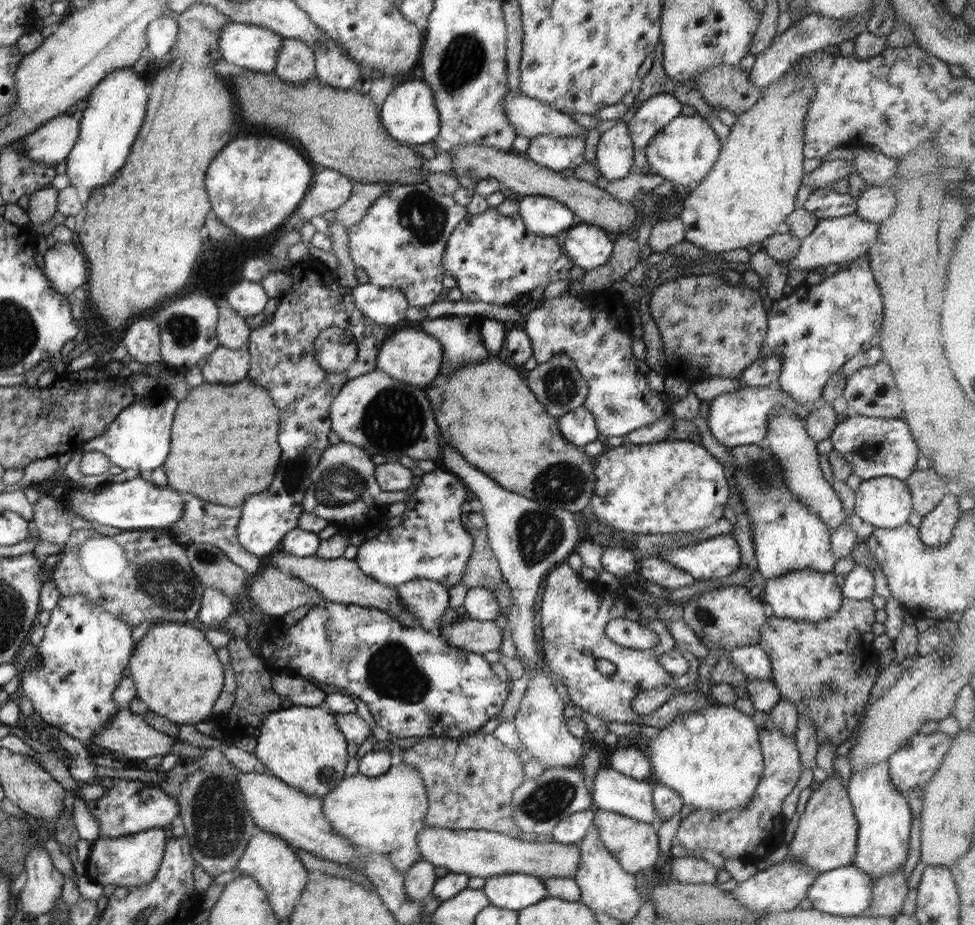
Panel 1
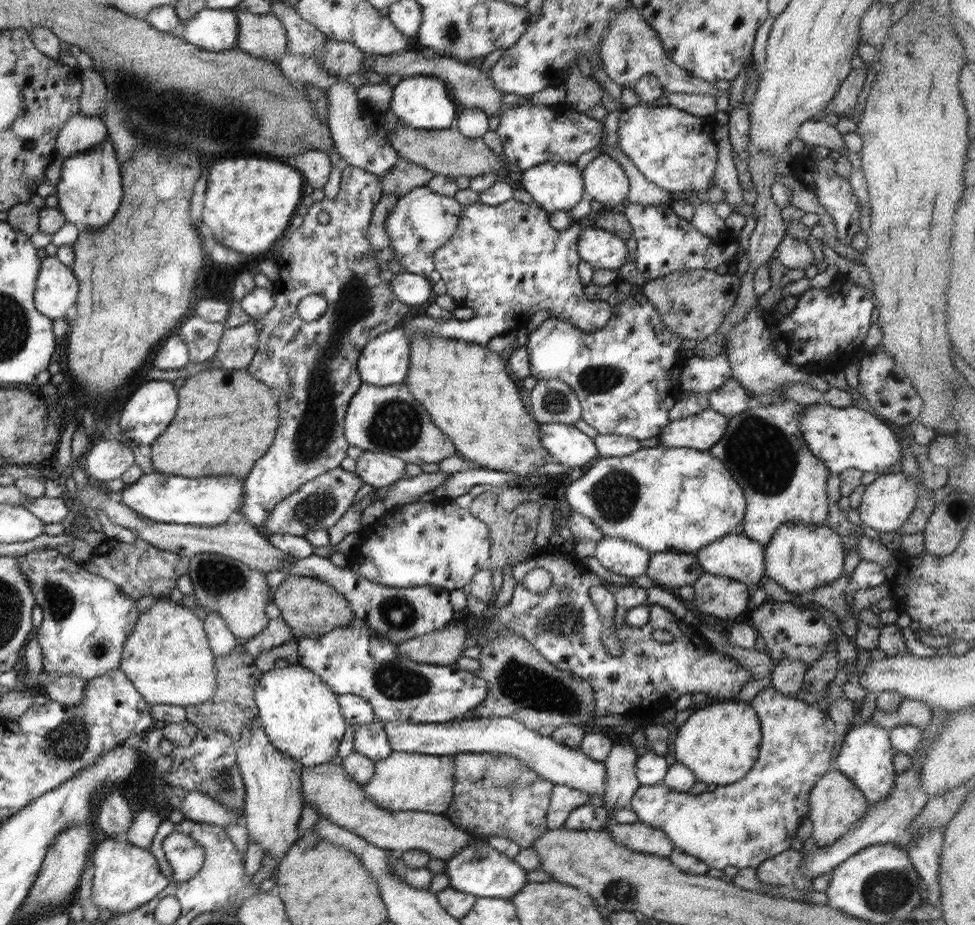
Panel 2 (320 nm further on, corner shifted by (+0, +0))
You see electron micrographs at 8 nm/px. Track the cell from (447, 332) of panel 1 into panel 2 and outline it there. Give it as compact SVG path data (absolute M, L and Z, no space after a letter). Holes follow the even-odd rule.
M514 198L499 204L498 206L490 206L489 204L484 204L482 201L478 200L474 204L465 205L465 209L462 211L461 219L458 223L457 231L454 236L446 243L444 246L438 248L434 251L434 268L441 275L441 279L446 283L447 293L455 298L458 306L472 308L474 311L472 318L468 320L459 320L452 315L452 318L446 322L436 321L428 315L418 315L412 314L404 322L403 327L406 329L407 333L413 335L418 331L422 331L425 335L430 335L431 337L446 337L453 338L456 340L463 340L464 342L472 342L472 344L485 345L487 342L494 338L495 336L501 335L502 333L515 332L521 327L525 327L530 317L538 310L548 310L549 316L557 318L558 320L563 320L573 324L576 328L586 332L594 332L604 328L606 323L612 314L611 304L608 304L603 300L590 300L590 297L586 296L585 284L581 281L580 275L578 273L578 266L580 264L581 258L578 254L577 242L580 236L580 225L578 222L573 222L567 229L557 230L554 229L549 223L549 212L545 211L538 204L526 204L522 201L516 200Z

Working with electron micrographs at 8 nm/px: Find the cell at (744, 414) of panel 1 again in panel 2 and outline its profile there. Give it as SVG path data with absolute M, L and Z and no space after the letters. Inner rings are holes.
M708 408L692 416L671 420L657 438L666 448L693 448L704 452L722 440L728 424L728 417Z

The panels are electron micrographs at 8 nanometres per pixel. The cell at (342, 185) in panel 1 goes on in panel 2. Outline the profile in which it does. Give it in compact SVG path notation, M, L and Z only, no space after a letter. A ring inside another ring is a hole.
M308 149L294 156L287 156L286 164L300 171L305 182L314 189L323 189L331 173L328 153L318 149Z

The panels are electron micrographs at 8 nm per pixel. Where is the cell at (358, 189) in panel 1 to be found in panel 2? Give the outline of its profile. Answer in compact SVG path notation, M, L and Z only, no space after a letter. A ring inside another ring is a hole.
M399 157L399 161L379 179L384 195L403 195L420 186L427 186L434 175L427 168Z

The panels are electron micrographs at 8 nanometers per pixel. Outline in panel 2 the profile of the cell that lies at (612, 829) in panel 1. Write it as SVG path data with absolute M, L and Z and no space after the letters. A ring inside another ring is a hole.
M640 820L630 824L614 822L608 830L620 844L625 844L636 852L668 858L676 848L663 830Z

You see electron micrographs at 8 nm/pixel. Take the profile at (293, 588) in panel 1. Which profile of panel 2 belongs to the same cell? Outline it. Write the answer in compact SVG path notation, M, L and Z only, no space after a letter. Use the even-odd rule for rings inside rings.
M289 574L280 586L273 589L270 602L280 609L281 618L297 640L305 636L322 636L335 628L346 628L355 619L343 596L326 581L314 577Z

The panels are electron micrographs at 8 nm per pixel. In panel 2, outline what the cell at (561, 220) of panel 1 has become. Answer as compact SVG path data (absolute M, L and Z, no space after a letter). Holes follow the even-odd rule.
M546 161L530 170L523 171L521 188L532 195L534 204L538 204L549 214L556 210L566 212L572 210L582 200L585 192L582 171L578 170L576 164L566 161Z

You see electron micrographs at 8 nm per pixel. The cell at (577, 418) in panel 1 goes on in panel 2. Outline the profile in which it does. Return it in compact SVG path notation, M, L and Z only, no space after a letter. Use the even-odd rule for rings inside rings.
M541 424L539 439L556 464L588 467L599 457L593 438L572 424Z

